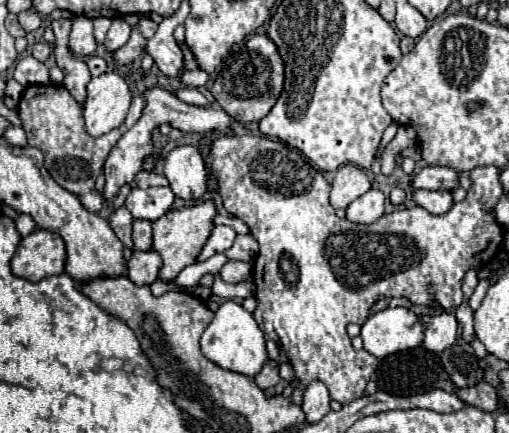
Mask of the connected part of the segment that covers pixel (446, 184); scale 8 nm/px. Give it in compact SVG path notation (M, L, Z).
M425 166L413 178L415 188L423 190L447 190L453 192L459 188L459 172L445 166Z

